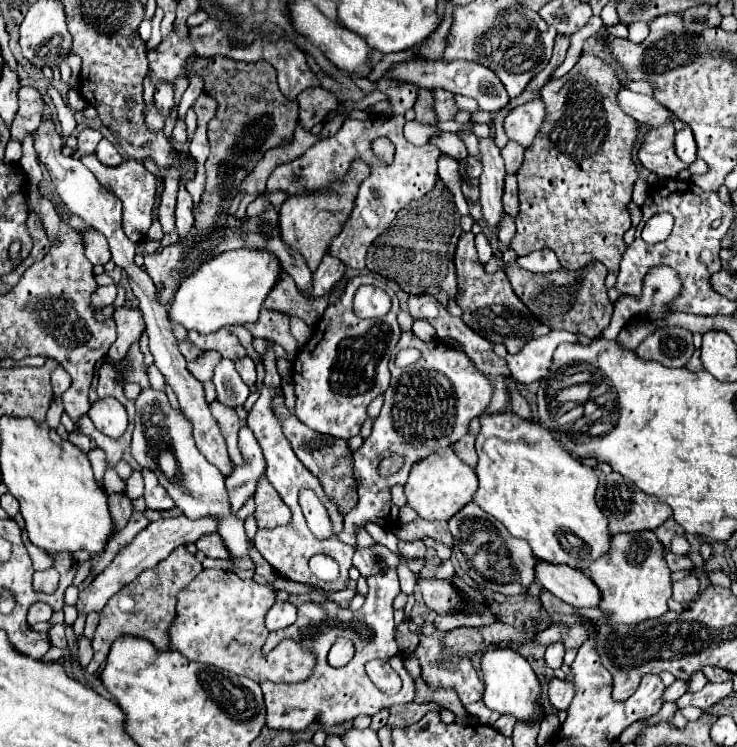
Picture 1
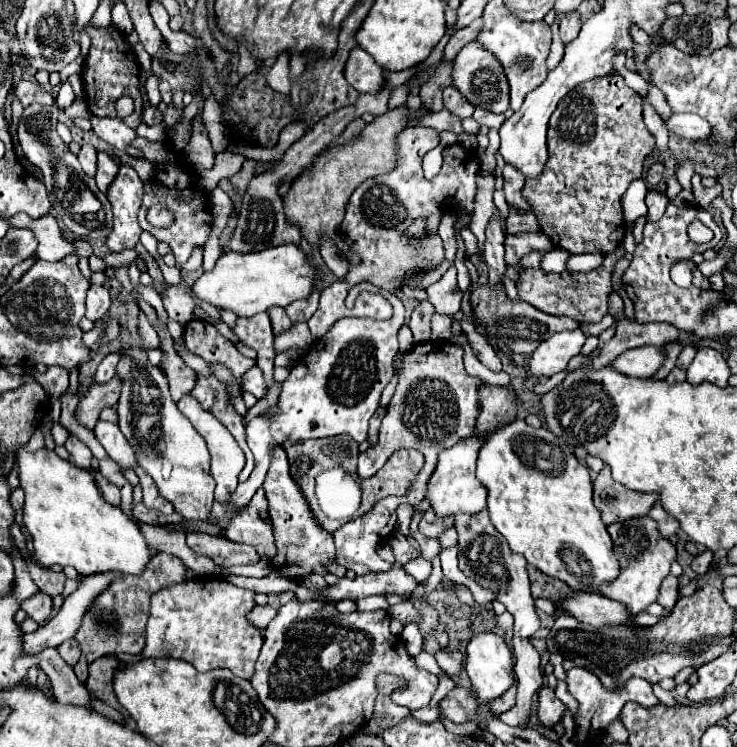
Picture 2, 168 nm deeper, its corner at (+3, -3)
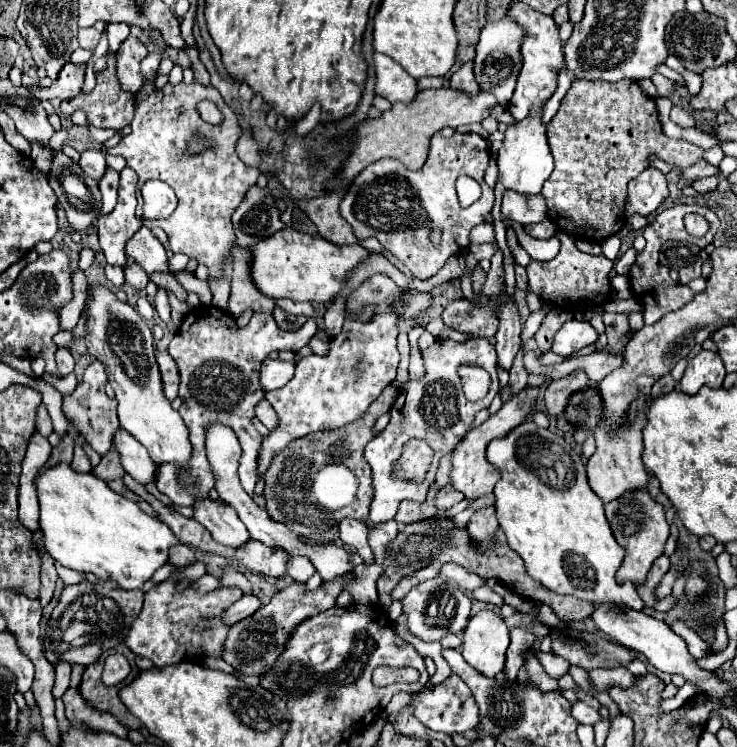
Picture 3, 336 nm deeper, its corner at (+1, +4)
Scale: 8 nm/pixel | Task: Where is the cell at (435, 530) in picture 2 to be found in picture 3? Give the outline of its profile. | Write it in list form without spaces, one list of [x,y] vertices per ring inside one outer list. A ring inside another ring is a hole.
[[[445,485],[445,487],[435,495],[435,505],[437,505],[439,511],[445,511],[445,509],[451,509],[453,505],[461,503],[463,499],[465,499],[465,497],[463,497],[461,493],[453,491],[451,485]]]

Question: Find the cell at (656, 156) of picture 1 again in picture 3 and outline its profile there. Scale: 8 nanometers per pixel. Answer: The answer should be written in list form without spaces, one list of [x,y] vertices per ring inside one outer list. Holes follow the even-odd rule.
[[[647,167],[647,171],[639,173],[631,183],[629,183],[629,195],[627,195],[627,215],[641,213],[641,215],[651,215],[655,209],[667,199],[669,189],[665,175],[655,169]]]

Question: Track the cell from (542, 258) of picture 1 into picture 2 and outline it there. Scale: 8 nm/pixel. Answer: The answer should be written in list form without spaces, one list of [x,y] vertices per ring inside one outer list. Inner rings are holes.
[[[553,248],[549,254],[543,256],[543,262],[541,262],[541,268],[545,268],[547,272],[563,272],[565,266],[567,266],[567,260],[569,260],[571,252],[567,250],[559,250],[559,248]]]

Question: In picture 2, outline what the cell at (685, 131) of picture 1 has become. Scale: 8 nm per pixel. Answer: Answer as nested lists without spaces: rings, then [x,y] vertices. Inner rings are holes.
[[[681,162],[679,166],[677,166],[677,180],[681,182],[681,186],[685,188],[685,190],[693,190],[693,186],[691,186],[691,176],[695,174],[695,170],[693,170],[693,162]]]

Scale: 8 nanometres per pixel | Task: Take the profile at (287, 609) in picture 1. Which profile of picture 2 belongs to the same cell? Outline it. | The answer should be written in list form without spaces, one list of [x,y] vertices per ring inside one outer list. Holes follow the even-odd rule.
[[[255,606],[249,614],[247,614],[247,620],[257,626],[259,630],[265,630],[265,626],[269,626],[269,622],[275,618],[277,610],[273,610],[271,606]]]

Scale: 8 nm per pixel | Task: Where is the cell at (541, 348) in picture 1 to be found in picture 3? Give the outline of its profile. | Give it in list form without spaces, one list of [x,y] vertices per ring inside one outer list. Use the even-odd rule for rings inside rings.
[[[579,319],[567,321],[553,337],[551,351],[561,357],[571,357],[573,353],[581,351],[583,347],[589,347],[597,341],[597,331],[587,323]]]

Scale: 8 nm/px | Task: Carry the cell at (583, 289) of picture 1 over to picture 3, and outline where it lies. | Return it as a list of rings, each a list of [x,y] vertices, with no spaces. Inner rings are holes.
[[[559,231],[557,235],[561,239],[559,255],[551,261],[545,261],[545,263],[531,261],[527,265],[527,277],[529,277],[527,291],[537,293],[545,303],[561,307],[563,311],[571,311],[571,313],[603,307],[609,299],[609,293],[611,293],[609,273],[611,273],[615,261],[607,259],[603,253],[601,255],[581,253],[575,247],[575,239],[565,231]]]

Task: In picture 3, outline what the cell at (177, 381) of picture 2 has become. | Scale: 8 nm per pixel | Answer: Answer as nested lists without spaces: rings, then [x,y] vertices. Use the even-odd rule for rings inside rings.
[[[157,351],[157,363],[159,363],[159,369],[161,369],[165,395],[173,401],[179,395],[179,371],[175,367],[175,361],[171,359],[169,351]]]

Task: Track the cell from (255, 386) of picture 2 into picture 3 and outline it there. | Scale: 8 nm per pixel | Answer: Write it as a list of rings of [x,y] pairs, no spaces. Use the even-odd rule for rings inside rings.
[[[265,359],[259,371],[263,391],[279,389],[291,381],[295,373],[295,361],[281,361],[281,359]]]

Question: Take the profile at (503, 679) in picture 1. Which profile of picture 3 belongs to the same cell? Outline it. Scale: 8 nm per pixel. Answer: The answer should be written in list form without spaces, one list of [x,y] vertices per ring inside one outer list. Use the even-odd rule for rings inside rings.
[[[493,611],[473,615],[463,635],[465,661],[487,677],[495,677],[505,669],[505,651],[509,647],[509,629]]]

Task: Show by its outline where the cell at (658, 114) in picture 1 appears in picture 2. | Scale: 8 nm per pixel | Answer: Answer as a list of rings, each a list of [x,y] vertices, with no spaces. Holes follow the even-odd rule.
[[[673,114],[669,120],[665,120],[665,124],[669,132],[675,132],[681,138],[709,140],[713,136],[709,122],[697,114]]]

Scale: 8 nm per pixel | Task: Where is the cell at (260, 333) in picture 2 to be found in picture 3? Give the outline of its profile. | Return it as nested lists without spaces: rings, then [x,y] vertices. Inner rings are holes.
[[[235,247],[233,251],[233,283],[231,283],[231,297],[229,297],[229,313],[237,319],[247,309],[251,311],[269,311],[273,313],[275,301],[261,295],[249,277],[249,249]]]

